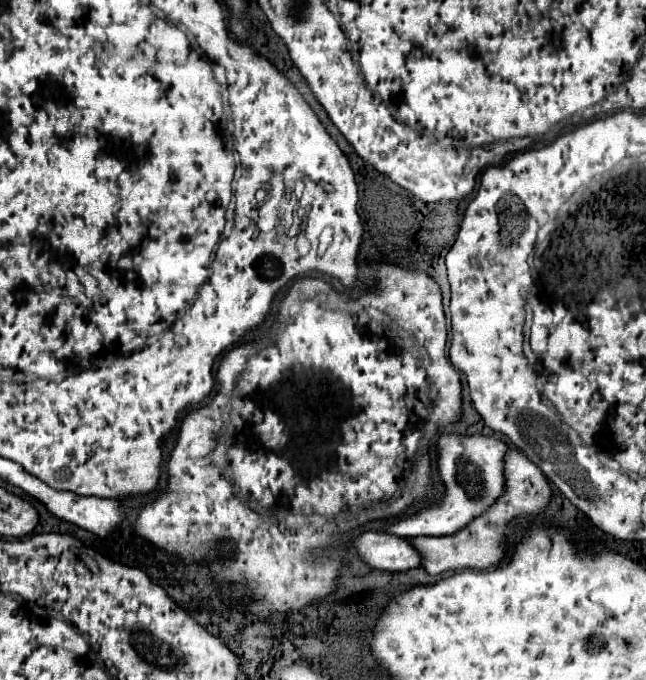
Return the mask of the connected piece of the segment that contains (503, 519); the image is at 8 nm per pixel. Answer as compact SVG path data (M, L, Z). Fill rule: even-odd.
M512 448L510 454L506 456L506 492L502 494L502 498L498 498L498 502L486 514L482 514L480 518L470 522L470 526L466 526L464 530L452 536L412 538L414 546L420 550L424 558L422 566L432 576L446 570L464 570L464 568L486 570L486 568L498 566L504 560L510 546L506 542L506 532L510 530L512 522L516 518L534 518L544 514L550 504L550 498L552 498L552 490L542 470L534 462L528 462L526 454Z

